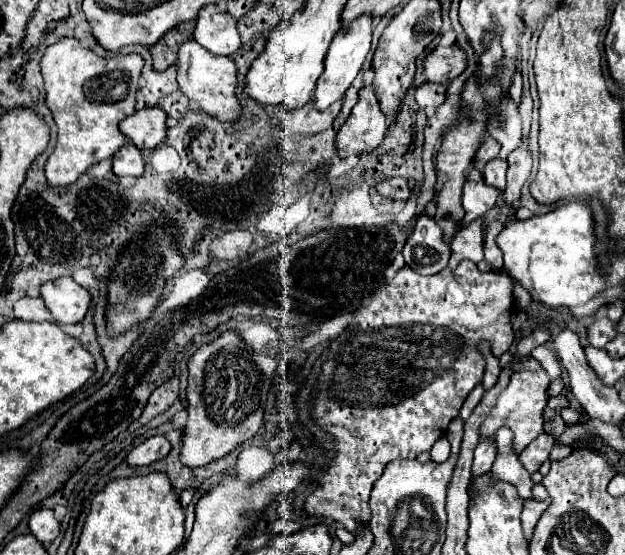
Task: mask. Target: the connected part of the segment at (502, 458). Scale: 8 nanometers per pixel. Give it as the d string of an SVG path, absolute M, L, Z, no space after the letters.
M500 427L496 431L498 457L492 465L492 475L494 479L504 479L508 483L514 483L522 499L532 499L532 479L530 479L530 473L520 463L518 453L512 447L512 439L514 439L514 433L508 427Z

